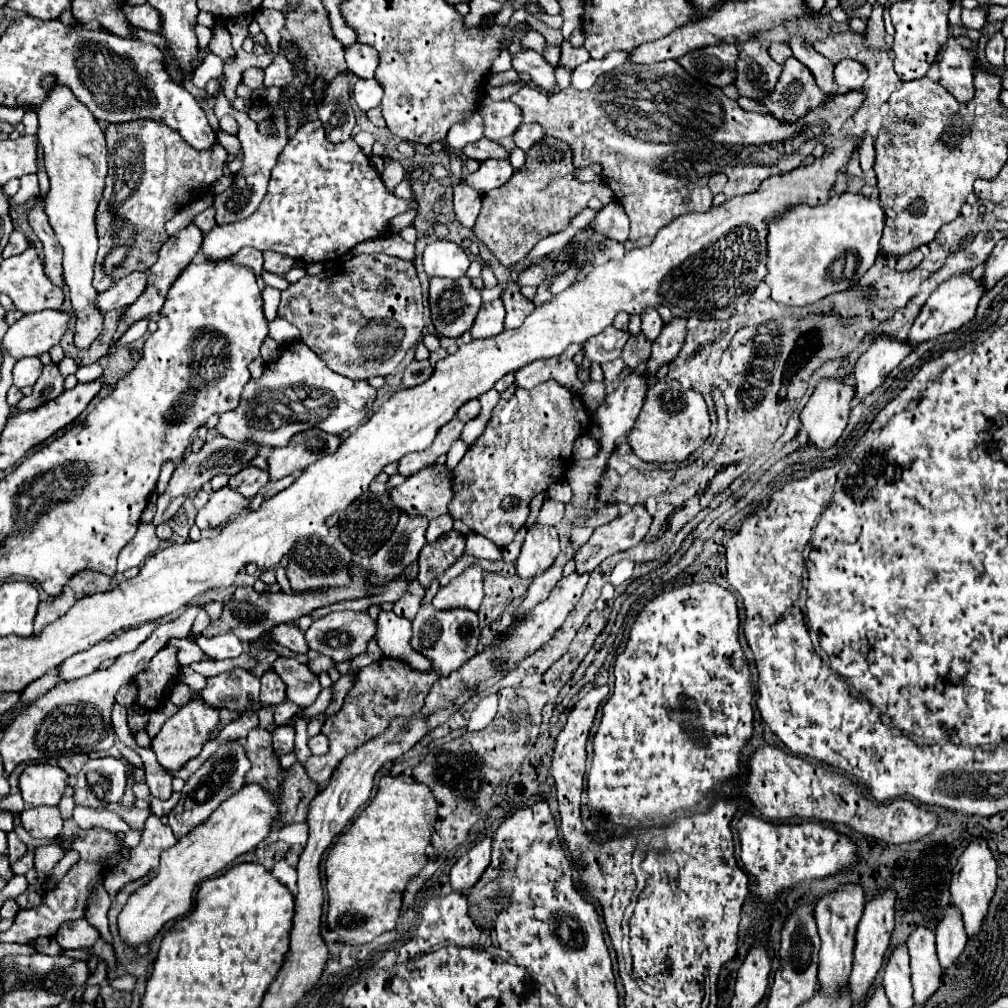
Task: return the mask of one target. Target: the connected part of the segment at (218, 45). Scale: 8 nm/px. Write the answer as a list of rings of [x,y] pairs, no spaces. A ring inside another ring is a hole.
[[[224,27],[212,31],[212,41],[210,41],[208,49],[210,49],[214,55],[218,55],[220,59],[236,57],[236,51],[234,51],[232,45],[230,45],[230,33],[228,33],[228,29],[224,29]]]

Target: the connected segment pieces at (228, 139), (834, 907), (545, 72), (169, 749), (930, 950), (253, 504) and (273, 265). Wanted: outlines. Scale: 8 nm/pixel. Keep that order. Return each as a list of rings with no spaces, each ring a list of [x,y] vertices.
[[[222,129],[216,131],[216,139],[218,139],[218,143],[220,143],[222,147],[226,147],[226,149],[230,151],[230,157],[228,157],[228,159],[234,159],[234,157],[236,157],[236,151],[240,151],[238,139],[236,139],[234,135],[228,135],[228,133],[222,131]]]
[[[858,883],[842,885],[836,891],[824,895],[816,905],[816,921],[818,931],[822,939],[820,949],[820,969],[818,969],[818,983],[820,989],[826,993],[836,993],[838,987],[844,987],[848,983],[848,975],[852,969],[852,951],[854,951],[854,933],[860,921],[860,913],[864,911],[864,889]]]
[[[532,49],[528,51],[518,51],[516,55],[512,55],[512,67],[518,73],[528,73],[532,77],[532,81],[544,89],[554,89],[556,87],[556,79],[554,79],[554,69],[550,63],[544,61],[544,57]]]
[[[194,699],[188,705],[180,707],[174,717],[170,717],[156,737],[152,737],[152,751],[158,759],[158,763],[166,769],[180,769],[186,761],[196,757],[202,749],[202,745],[210,739],[210,731],[218,725],[218,711],[204,705],[202,699]]]
[[[916,925],[906,943],[910,949],[914,1001],[918,1007],[922,1007],[930,999],[930,995],[934,995],[934,991],[940,987],[942,975],[942,967],[936,957],[934,931],[924,925]]]
[[[288,475],[288,477],[284,477],[284,479],[280,479],[280,481],[268,481],[252,499],[250,499],[250,505],[248,505],[248,509],[252,511],[252,509],[258,509],[260,507],[260,503],[264,501],[264,499],[270,499],[270,497],[274,497],[276,493],[280,493],[282,489],[286,489],[286,487],[290,487],[292,483],[294,483],[294,475]]]
[[[264,251],[264,271],[274,275],[284,275],[294,267],[294,259],[288,259],[284,255],[276,255],[272,251]]]

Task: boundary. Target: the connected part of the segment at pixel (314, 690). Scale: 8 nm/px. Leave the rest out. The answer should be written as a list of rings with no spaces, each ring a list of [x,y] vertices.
[[[280,655],[272,663],[272,667],[286,683],[286,697],[290,701],[294,701],[300,707],[308,707],[316,701],[316,697],[320,693],[318,675],[314,675],[304,663],[298,663],[292,657]]]

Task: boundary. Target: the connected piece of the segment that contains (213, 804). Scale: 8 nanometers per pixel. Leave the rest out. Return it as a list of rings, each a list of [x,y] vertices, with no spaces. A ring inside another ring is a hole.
[[[234,739],[234,741],[222,743],[218,751],[212,757],[208,757],[196,773],[190,775],[190,779],[186,781],[182,789],[182,797],[178,805],[168,813],[168,825],[172,827],[174,835],[178,839],[184,837],[188,831],[192,831],[192,827],[196,827],[196,823],[202,823],[204,817],[208,817],[224,799],[228,799],[228,795],[234,795],[236,791],[240,791],[248,769],[250,769],[250,759],[246,757],[244,741]]]

